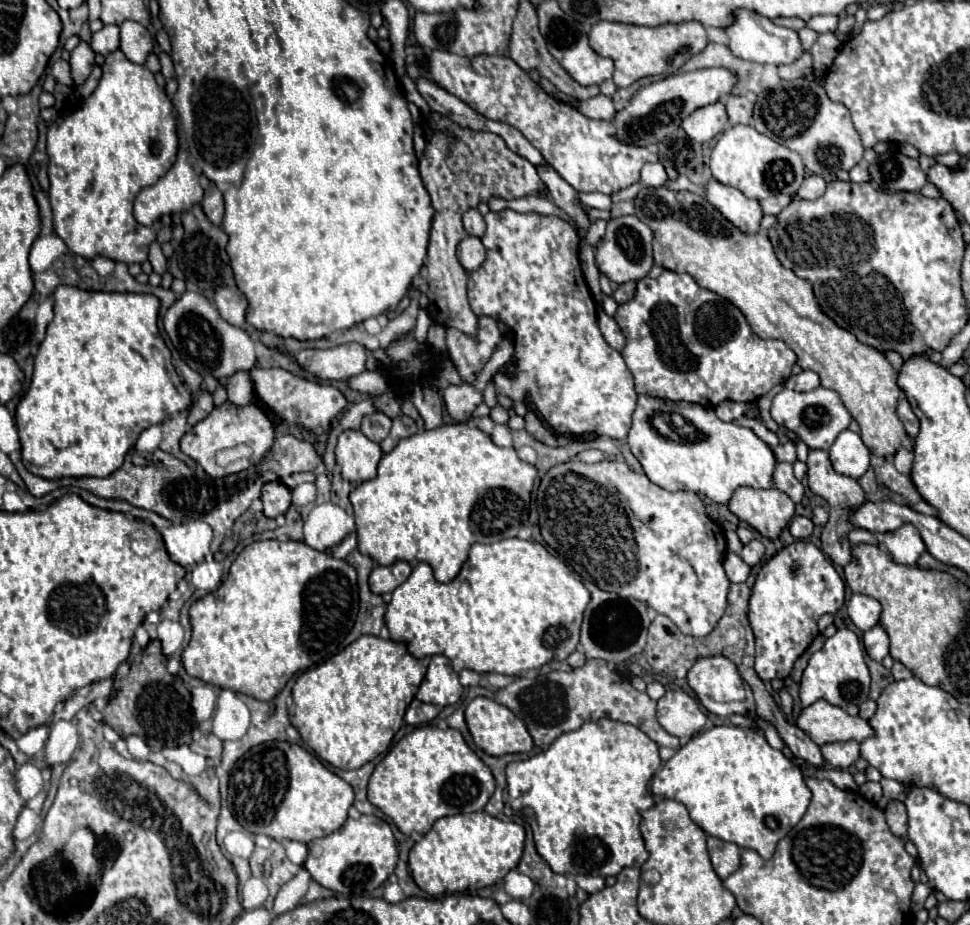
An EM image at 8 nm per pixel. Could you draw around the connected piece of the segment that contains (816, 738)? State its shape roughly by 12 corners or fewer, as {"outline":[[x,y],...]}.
{"outline":[[826,700],[796,726],[818,746],[874,736],[868,720]]}

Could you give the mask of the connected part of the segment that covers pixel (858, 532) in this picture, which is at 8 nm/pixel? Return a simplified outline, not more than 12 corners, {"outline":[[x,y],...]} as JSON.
{"outline":[[861,528],[852,529],[848,539],[852,545],[868,543],[878,544],[870,531]]}

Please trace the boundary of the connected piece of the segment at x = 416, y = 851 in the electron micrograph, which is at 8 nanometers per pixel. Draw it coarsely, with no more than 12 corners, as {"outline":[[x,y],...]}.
{"outline":[[486,812],[434,822],[412,848],[430,896],[472,892],[518,866],[524,828]]}

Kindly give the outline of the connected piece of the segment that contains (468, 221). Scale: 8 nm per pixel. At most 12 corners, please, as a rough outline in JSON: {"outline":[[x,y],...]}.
{"outline":[[476,208],[462,216],[470,236],[486,232],[484,218]]}

